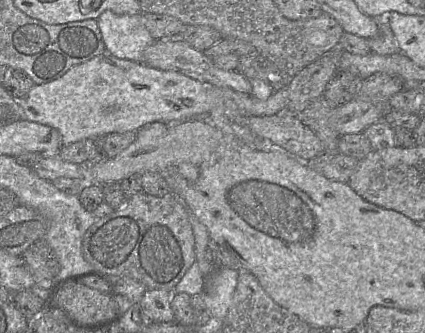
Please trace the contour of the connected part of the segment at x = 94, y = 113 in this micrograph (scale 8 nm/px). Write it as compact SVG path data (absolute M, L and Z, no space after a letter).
M104 52L71 67L58 79L34 85L27 97L18 101L23 108L23 120L57 129L62 146L66 146L95 135L138 131L154 122L180 124L196 115L208 114L218 102L226 102L231 121L233 114L250 117L277 115L286 110L289 92L283 88L274 91L267 100L258 100L229 87L203 83L176 71L159 70Z

